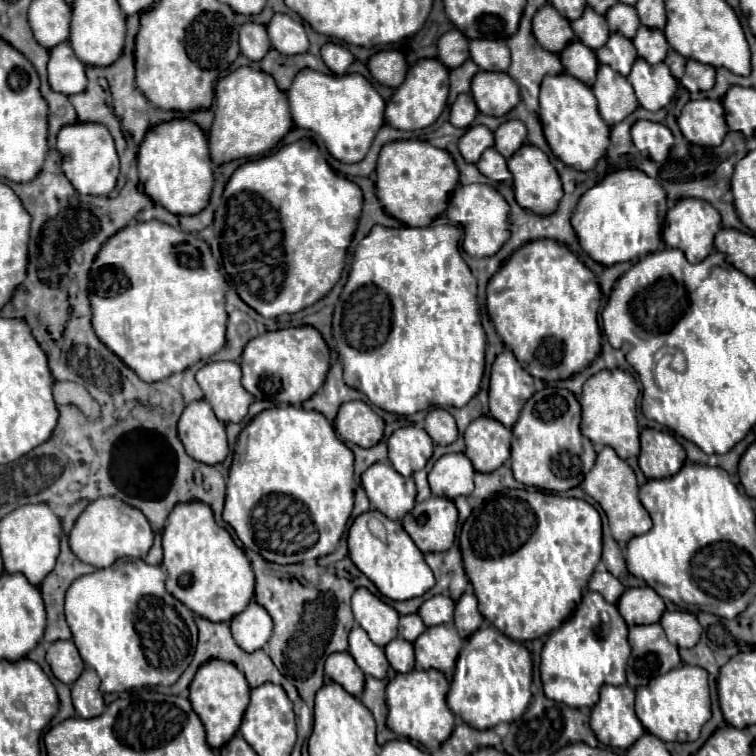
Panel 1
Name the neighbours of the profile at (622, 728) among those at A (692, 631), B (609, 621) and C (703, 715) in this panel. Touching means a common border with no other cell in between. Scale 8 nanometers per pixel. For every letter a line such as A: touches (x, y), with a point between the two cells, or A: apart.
A: apart
B: touches (600, 689)
C: touches (636, 711)

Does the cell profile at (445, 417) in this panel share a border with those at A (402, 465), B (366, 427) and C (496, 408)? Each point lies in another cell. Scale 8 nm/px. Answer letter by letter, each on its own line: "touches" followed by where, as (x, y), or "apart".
A: touches (428, 435)
B: apart
C: apart

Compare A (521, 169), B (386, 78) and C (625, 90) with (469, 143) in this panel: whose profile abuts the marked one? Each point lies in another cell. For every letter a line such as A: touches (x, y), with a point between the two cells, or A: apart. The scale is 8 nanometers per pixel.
A: apart
B: apart
C: apart

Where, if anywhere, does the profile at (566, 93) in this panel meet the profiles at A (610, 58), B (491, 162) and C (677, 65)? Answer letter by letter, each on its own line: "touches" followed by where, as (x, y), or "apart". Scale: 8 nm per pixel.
A: apart
B: apart
C: apart

